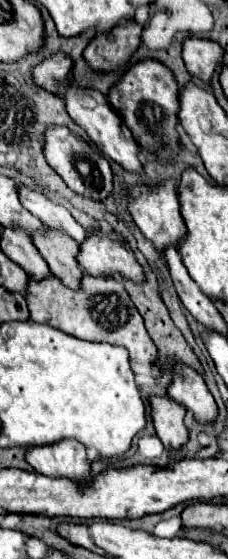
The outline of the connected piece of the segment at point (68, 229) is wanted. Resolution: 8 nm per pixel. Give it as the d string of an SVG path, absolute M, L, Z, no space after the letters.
M19 186L19 192L21 192L23 206L31 214L35 214L49 230L63 230L67 236L71 236L73 240L77 240L77 244L85 242L87 232L73 220L73 216L69 214L69 210L65 210L63 206L51 202L41 192L29 190L25 186Z

